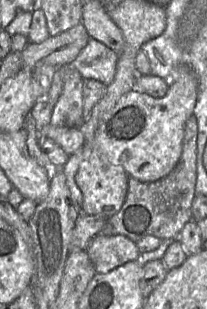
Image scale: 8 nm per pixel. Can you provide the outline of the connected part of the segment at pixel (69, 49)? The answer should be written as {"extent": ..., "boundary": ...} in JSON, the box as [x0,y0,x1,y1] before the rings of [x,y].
{"extent":[21,23,90,70],"boundary":[[[82,23],[41,43],[28,43],[21,52],[23,68],[33,70],[37,65],[52,65],[60,68],[72,64],[90,36]]]}

